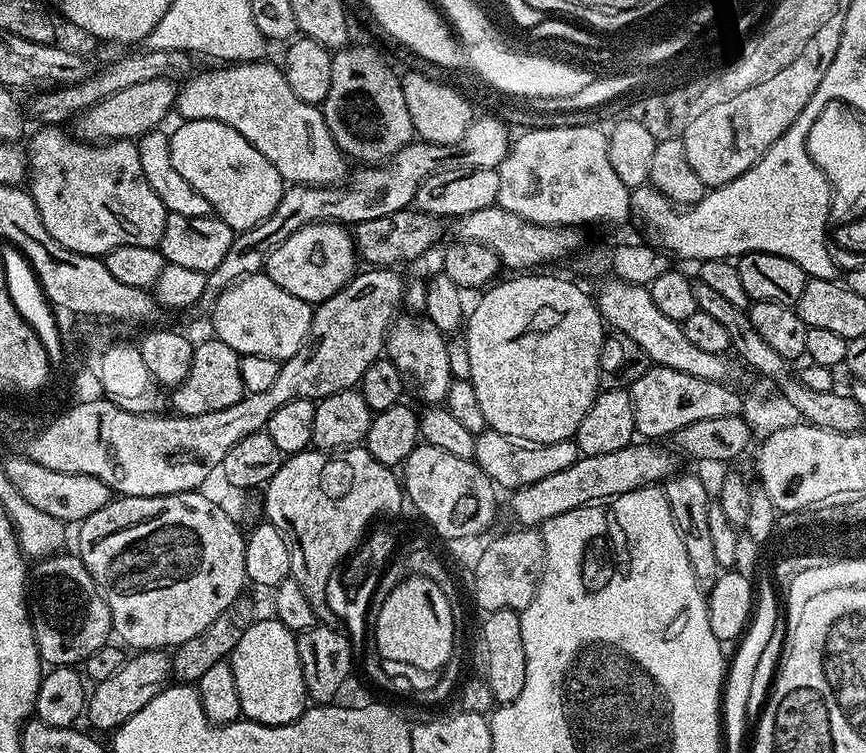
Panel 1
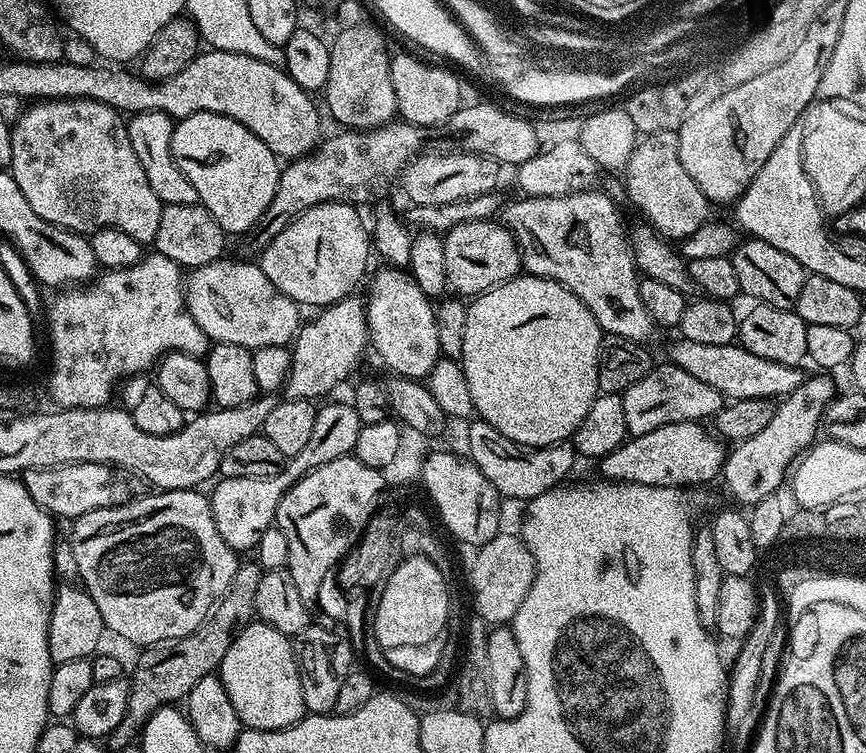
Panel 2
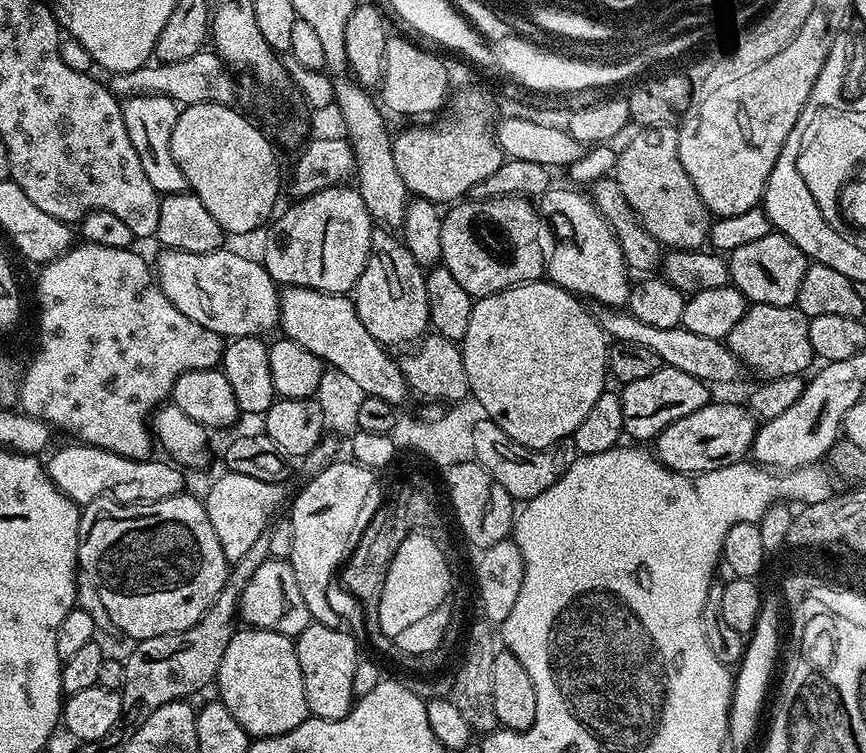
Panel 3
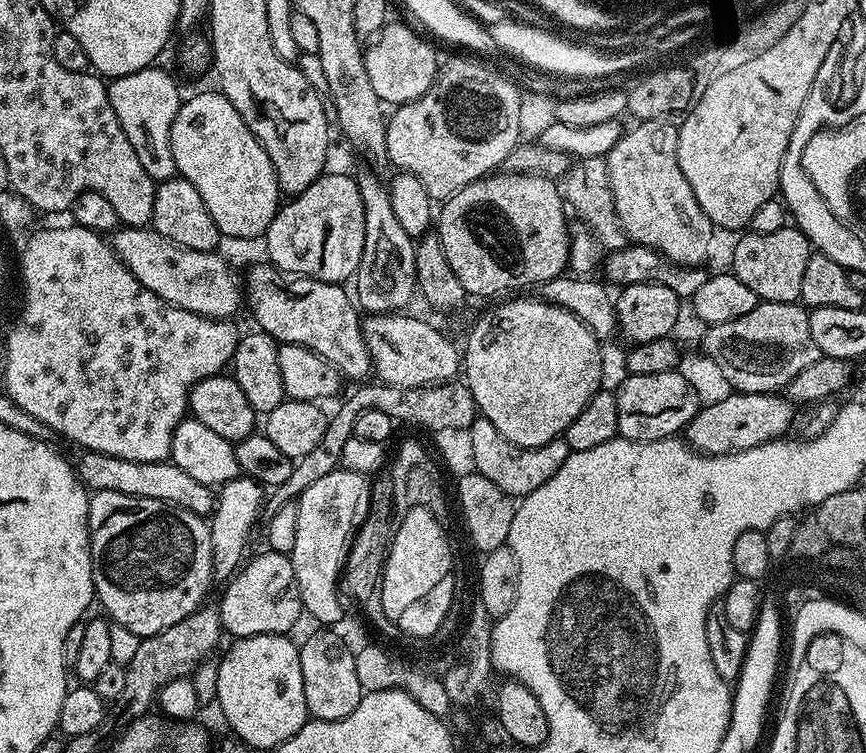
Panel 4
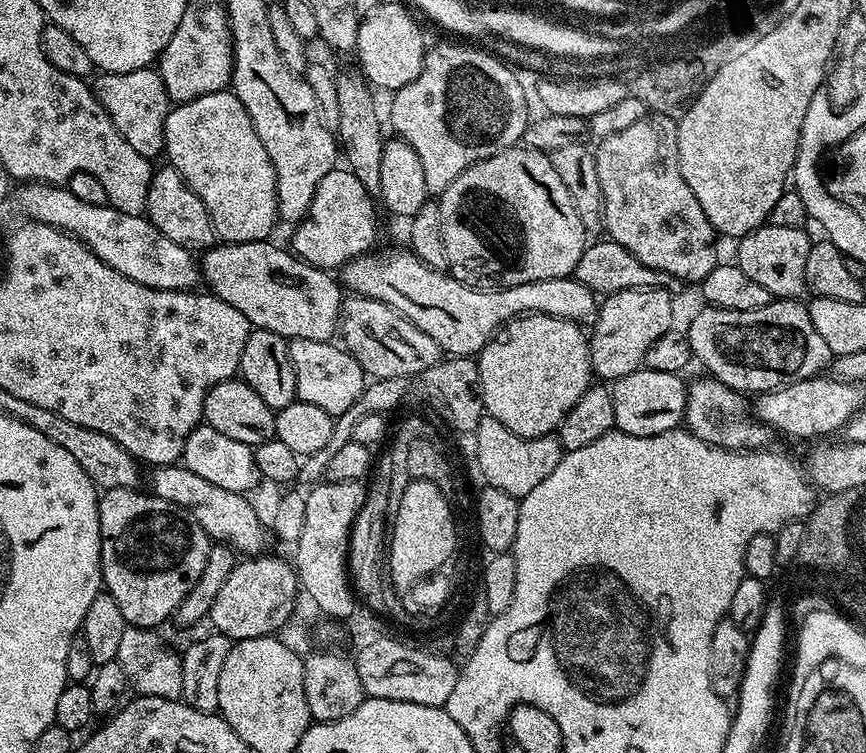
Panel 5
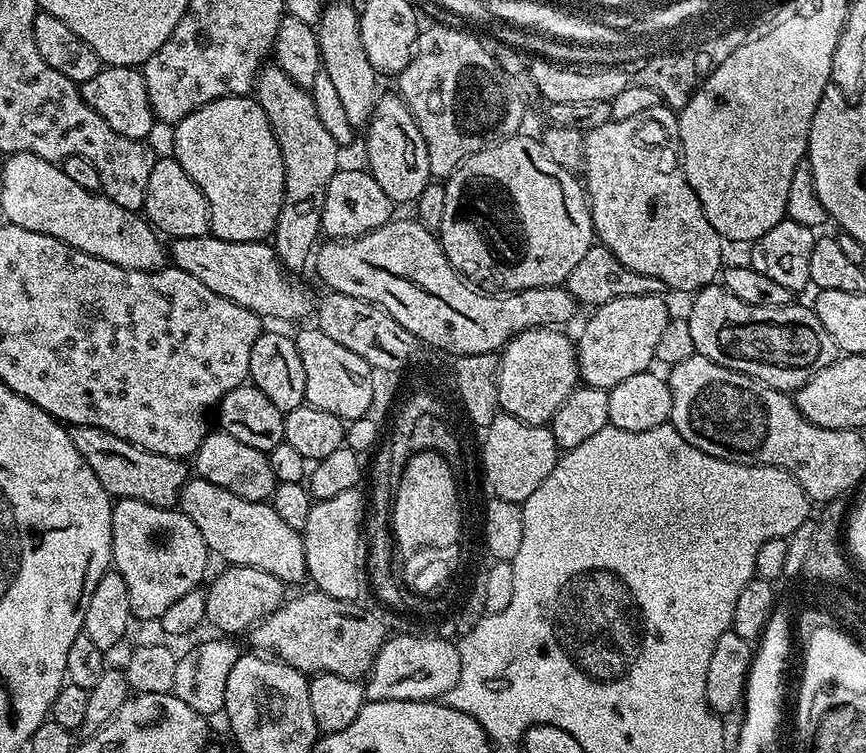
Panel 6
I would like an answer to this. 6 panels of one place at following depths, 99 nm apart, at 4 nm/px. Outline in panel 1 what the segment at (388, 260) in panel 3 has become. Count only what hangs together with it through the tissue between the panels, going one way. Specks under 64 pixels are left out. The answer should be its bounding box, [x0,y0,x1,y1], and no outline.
[386,314,453,406]

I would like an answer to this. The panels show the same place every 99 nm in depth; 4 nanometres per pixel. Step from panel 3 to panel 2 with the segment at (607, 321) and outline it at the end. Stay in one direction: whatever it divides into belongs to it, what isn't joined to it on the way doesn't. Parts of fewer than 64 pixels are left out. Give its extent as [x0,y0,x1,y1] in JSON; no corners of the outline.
[667,338,806,402]

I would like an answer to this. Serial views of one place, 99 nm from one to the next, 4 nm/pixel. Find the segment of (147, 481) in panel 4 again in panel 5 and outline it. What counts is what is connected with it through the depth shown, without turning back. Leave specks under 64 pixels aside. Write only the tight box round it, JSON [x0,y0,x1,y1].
[151,463,266,554]

